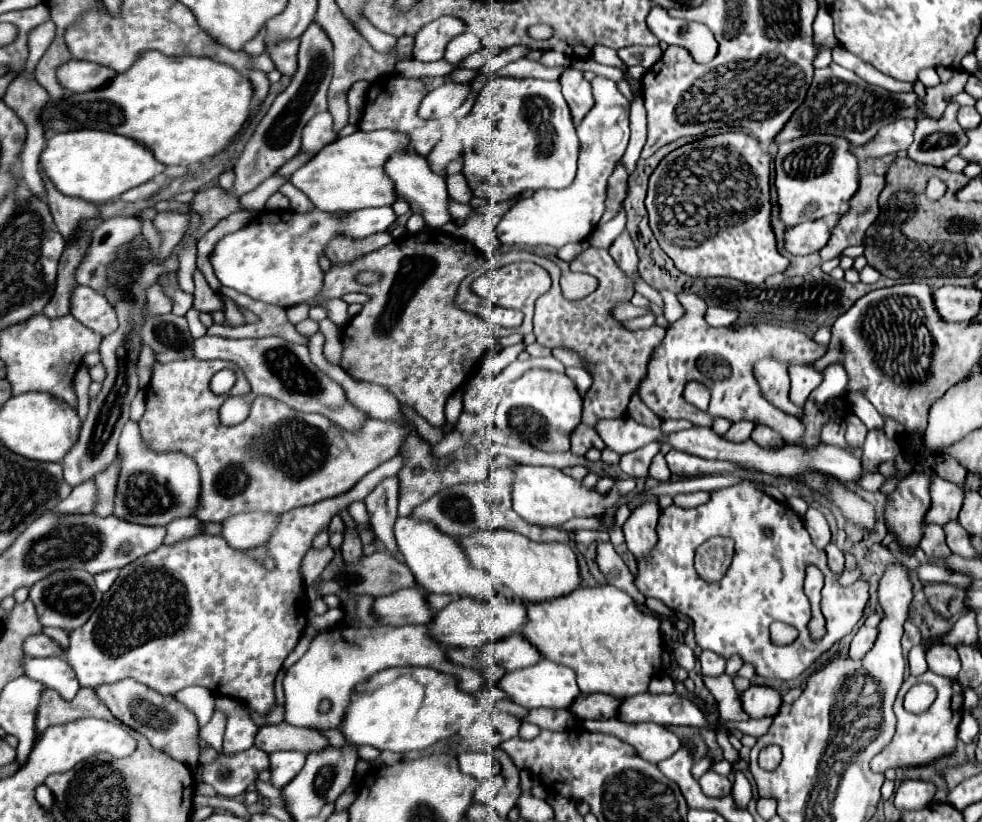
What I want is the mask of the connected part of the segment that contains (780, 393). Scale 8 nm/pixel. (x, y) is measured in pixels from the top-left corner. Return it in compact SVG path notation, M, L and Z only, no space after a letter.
M765 356L759 362L755 362L753 376L757 378L763 396L775 408L799 418L801 412L797 412L797 408L789 400L789 372L787 372L787 368L789 368L789 364L783 364L781 360L777 360L773 356Z

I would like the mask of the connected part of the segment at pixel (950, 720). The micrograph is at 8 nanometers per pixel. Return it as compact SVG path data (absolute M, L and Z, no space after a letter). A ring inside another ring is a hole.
M925 672L921 676L909 676L901 690L899 696L895 700L895 716L897 716L897 734L893 738L893 742L889 744L889 748L881 750L873 760L871 760L871 770L873 772L885 772L887 768L897 768L897 766L919 766L919 764L927 764L943 754L949 754L955 750L955 740L957 740L957 724L961 722L961 706L963 706L963 688L957 684L957 680L951 678L941 678L933 672ZM919 682L927 682L931 686L937 688L937 700L935 704L923 712L923 714L909 714L903 708L903 696L907 694L907 690Z

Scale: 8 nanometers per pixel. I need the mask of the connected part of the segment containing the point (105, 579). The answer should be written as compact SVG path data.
M117 570L101 572L101 574L95 576L95 584L97 584L97 588L99 588L101 592L107 592L107 590L111 588L111 584L115 582L115 578L117 578Z

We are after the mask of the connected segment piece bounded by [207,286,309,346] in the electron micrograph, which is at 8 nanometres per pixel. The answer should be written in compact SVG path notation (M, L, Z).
M221 288L221 294L225 298L231 298L233 302L241 302L243 308L255 312L259 316L259 320L255 324L243 324L239 328L209 328L207 334L215 334L215 336L223 336L223 338L263 338L263 336L281 336L293 344L309 344L309 338L299 334L295 330L295 326L287 320L285 316L285 308L281 306L273 306L273 304L265 304L265 302L257 302L241 292L235 292L231 288Z

